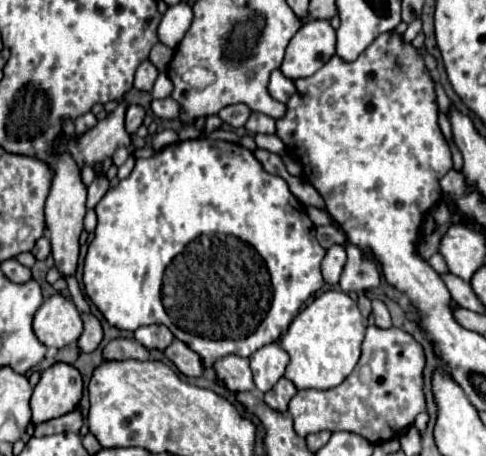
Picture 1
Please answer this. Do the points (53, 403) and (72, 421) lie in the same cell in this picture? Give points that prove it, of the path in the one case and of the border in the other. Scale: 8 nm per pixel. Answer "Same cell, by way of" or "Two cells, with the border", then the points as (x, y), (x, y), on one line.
Two cells, with the border (35, 426), (40, 425), (40, 423), (45, 423), (50, 419), (61, 417), (62, 415), (65, 415), (66, 413), (73, 411), (78, 406)

